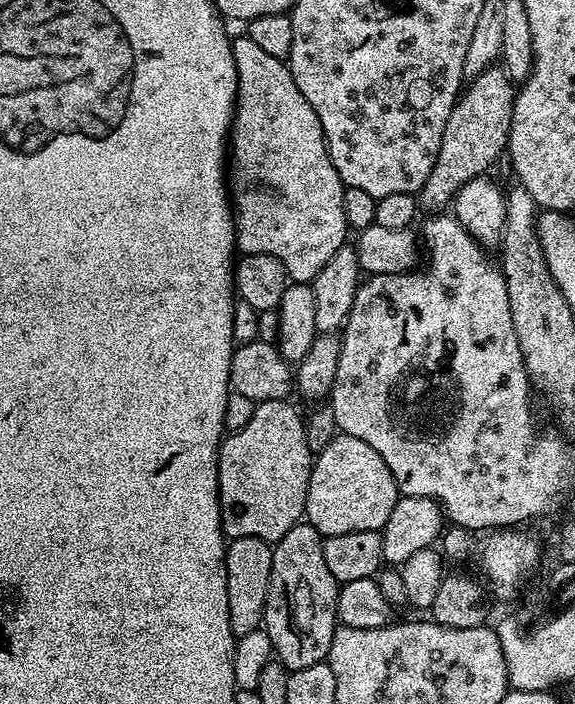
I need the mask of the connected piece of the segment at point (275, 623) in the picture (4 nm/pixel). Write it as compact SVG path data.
M301 522L286 530L283 538L275 541L272 550L270 586L266 594L262 628L270 638L275 659L287 666L289 673L306 670L306 666L325 663L328 659L330 642L338 627L336 603L340 584L334 578L334 574L330 574L330 566L326 566L324 542L325 537L320 535L320 531L313 524Z

